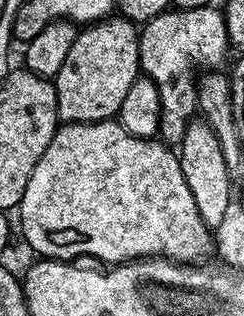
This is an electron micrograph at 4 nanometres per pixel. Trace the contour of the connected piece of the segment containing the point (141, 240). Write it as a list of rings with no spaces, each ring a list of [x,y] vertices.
[[[120,121],[108,122],[67,122],[58,125],[51,144],[47,144],[47,152],[35,164],[35,172],[31,172],[31,180],[27,180],[27,192],[23,192],[23,200],[19,207],[21,214],[21,234],[31,249],[45,260],[81,260],[86,254],[89,258],[98,258],[101,264],[120,264],[139,258],[168,258],[171,262],[197,264],[211,254],[211,230],[203,224],[203,216],[199,216],[199,208],[195,208],[195,200],[191,197],[191,188],[187,188],[187,180],[183,180],[181,159],[169,150],[164,141],[157,138],[140,138],[131,136]]]

